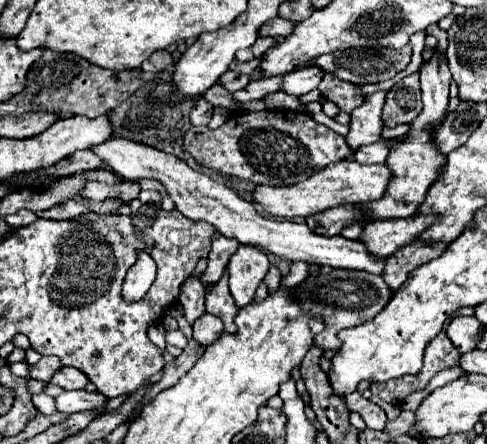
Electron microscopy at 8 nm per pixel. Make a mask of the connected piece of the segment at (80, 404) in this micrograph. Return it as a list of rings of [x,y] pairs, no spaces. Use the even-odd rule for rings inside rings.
[[[73,390],[73,392],[63,392],[57,400],[57,410],[75,414],[75,412],[85,412],[85,410],[101,410],[103,404],[107,404],[107,396],[101,392],[87,392],[87,390]]]

